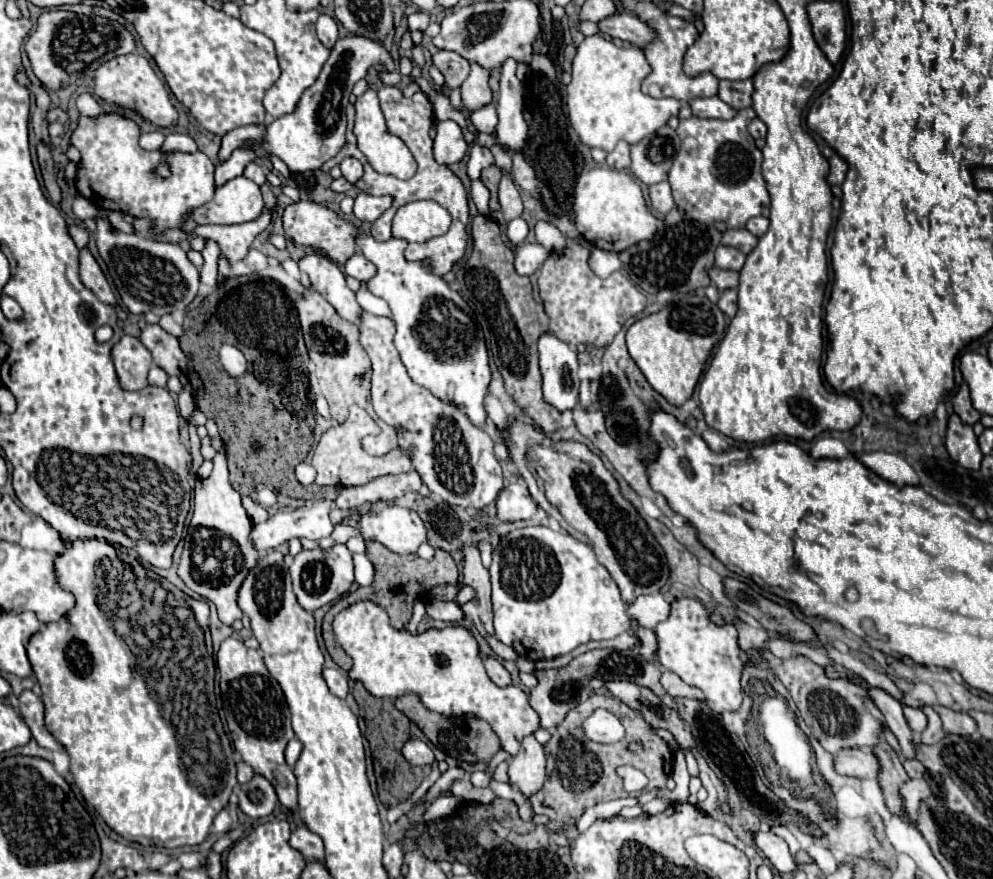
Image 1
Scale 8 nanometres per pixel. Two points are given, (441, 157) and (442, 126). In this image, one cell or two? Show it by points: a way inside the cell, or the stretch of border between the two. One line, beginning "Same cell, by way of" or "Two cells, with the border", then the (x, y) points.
Same cell, by way of (442, 142)

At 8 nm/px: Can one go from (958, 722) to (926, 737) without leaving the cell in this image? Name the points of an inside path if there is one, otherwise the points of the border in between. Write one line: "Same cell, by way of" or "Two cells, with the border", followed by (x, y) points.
Two cells, with the border (934, 707), (934, 710), (939, 714), (939, 717), (941, 718), (943, 731), (945, 731), (946, 734)

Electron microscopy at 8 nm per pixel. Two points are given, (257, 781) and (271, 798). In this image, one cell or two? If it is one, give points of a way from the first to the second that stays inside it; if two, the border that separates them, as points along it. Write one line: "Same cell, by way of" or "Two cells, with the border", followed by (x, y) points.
Same cell, by way of (271, 797)

